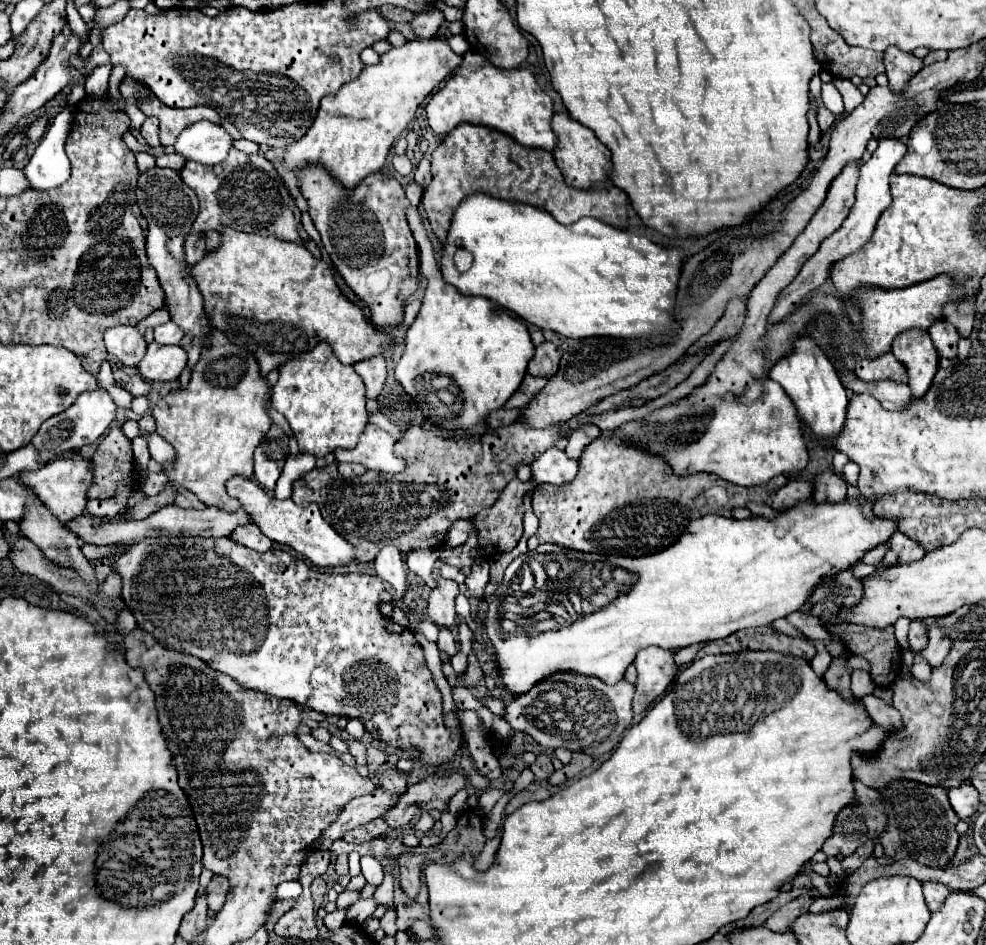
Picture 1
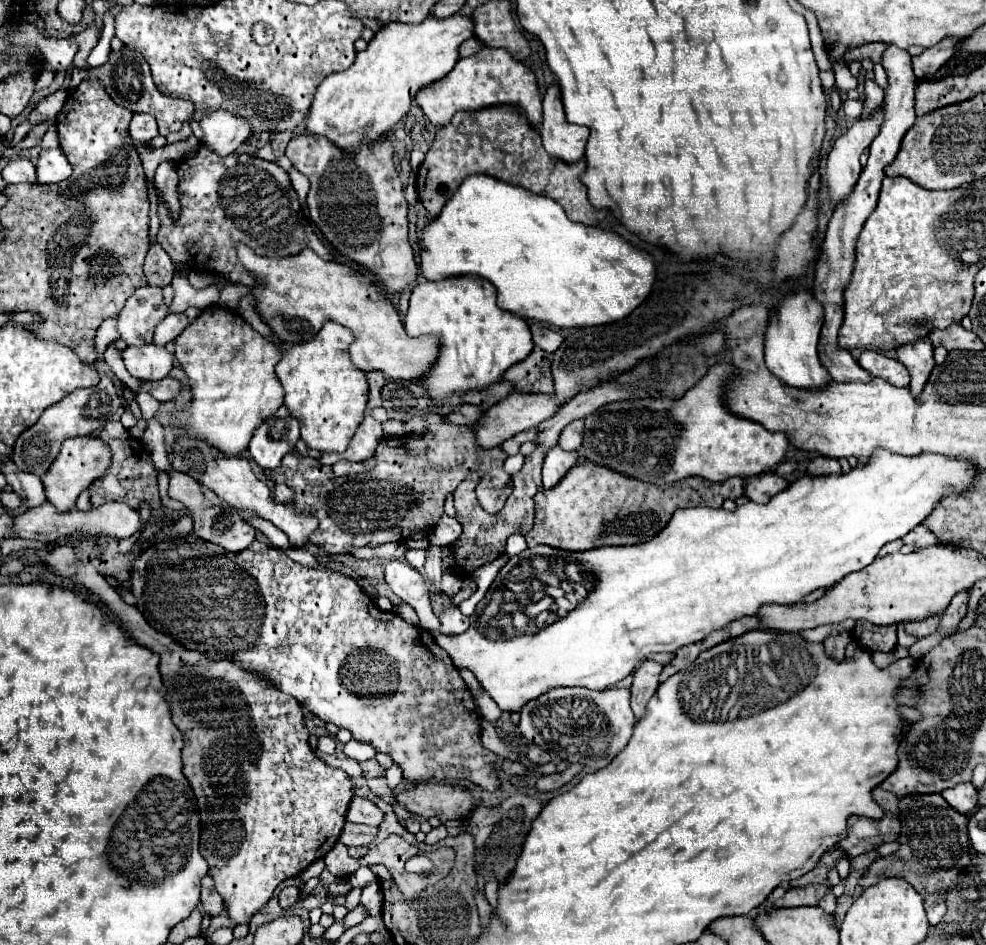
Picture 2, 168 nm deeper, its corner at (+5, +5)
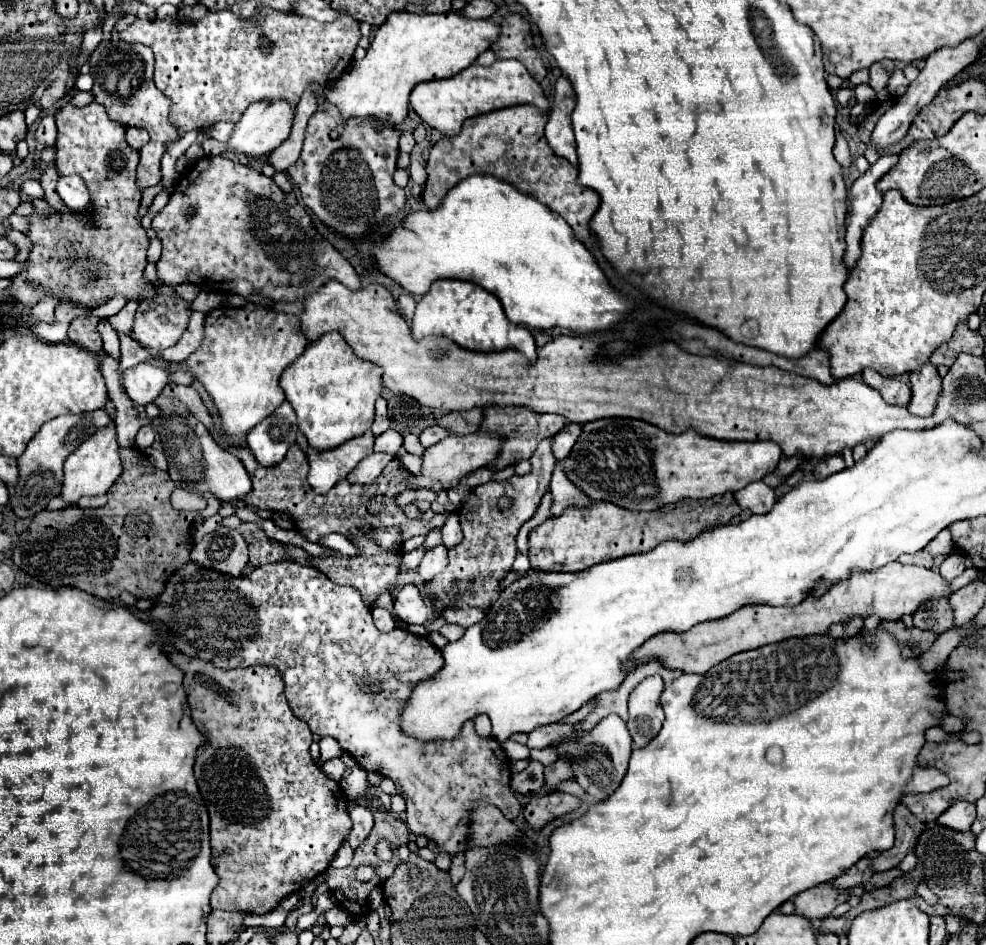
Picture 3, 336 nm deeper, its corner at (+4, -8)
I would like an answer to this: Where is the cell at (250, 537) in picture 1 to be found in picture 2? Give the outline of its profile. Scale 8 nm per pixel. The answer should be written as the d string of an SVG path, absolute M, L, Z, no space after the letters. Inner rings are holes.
M174 469L168 471L168 477L170 477L170 497L176 499L176 501L182 501L188 511L192 513L194 517L194 529L192 533L204 541L212 541L224 549L228 549L230 553L238 553L242 549L246 549L254 539L256 539L256 531L254 527L250 527L236 509L230 509L228 505L222 505L216 497L208 497L206 493L202 493L202 487L188 475L184 473L178 473Z

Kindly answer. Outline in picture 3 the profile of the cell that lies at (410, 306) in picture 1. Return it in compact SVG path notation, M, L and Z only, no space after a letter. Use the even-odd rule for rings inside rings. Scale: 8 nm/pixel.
M401 294L399 296L399 308L401 308L401 314L405 316L405 320L407 322L411 322L411 318L413 318L413 310L415 310L415 298L411 296L411 294Z

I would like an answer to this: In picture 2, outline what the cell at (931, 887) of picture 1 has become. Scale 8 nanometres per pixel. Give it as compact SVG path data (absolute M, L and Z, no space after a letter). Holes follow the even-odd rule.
M930 895L930 897L924 897L924 909L926 909L926 915L928 915L928 921L930 925L938 925L946 913L946 901L940 897L940 895Z

